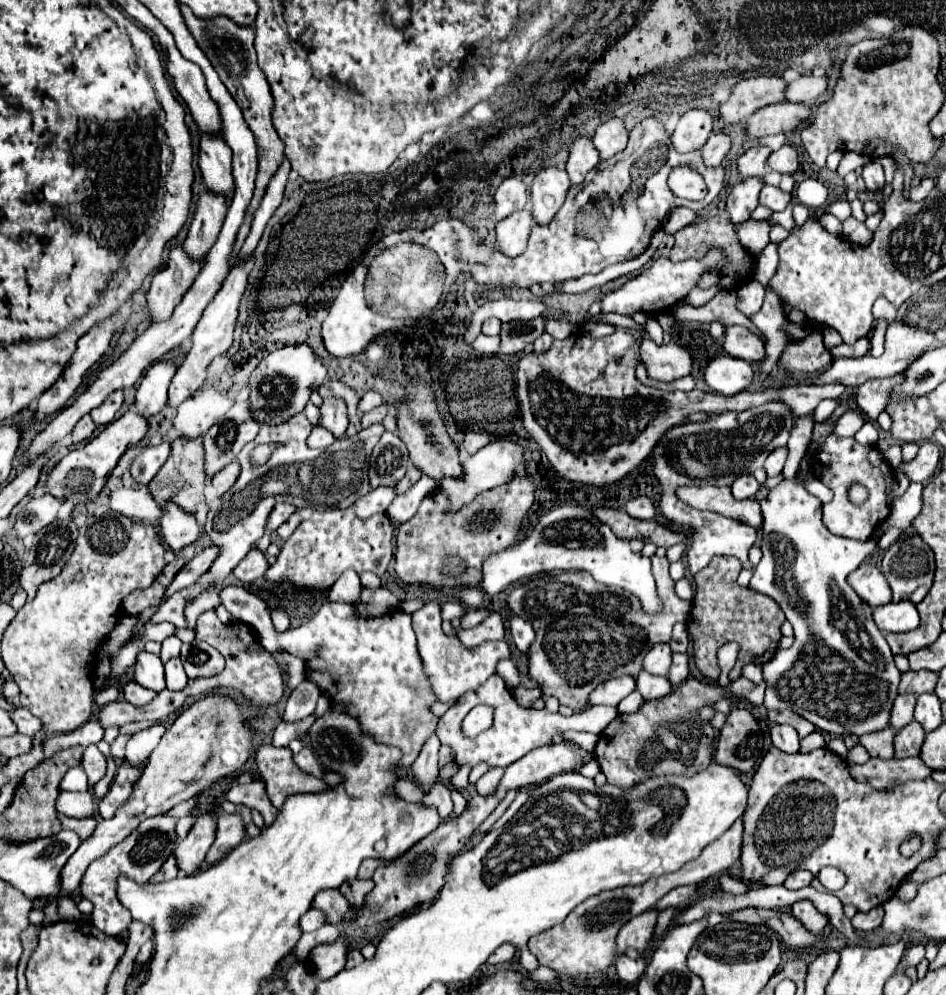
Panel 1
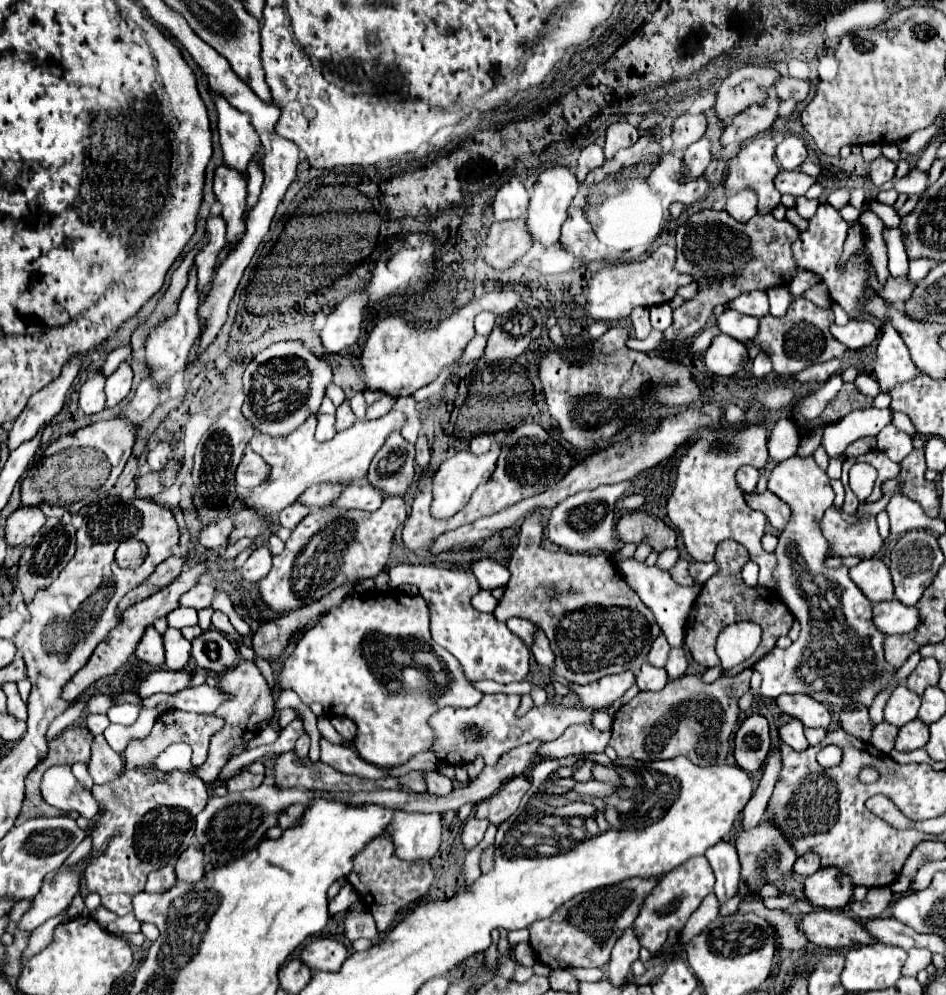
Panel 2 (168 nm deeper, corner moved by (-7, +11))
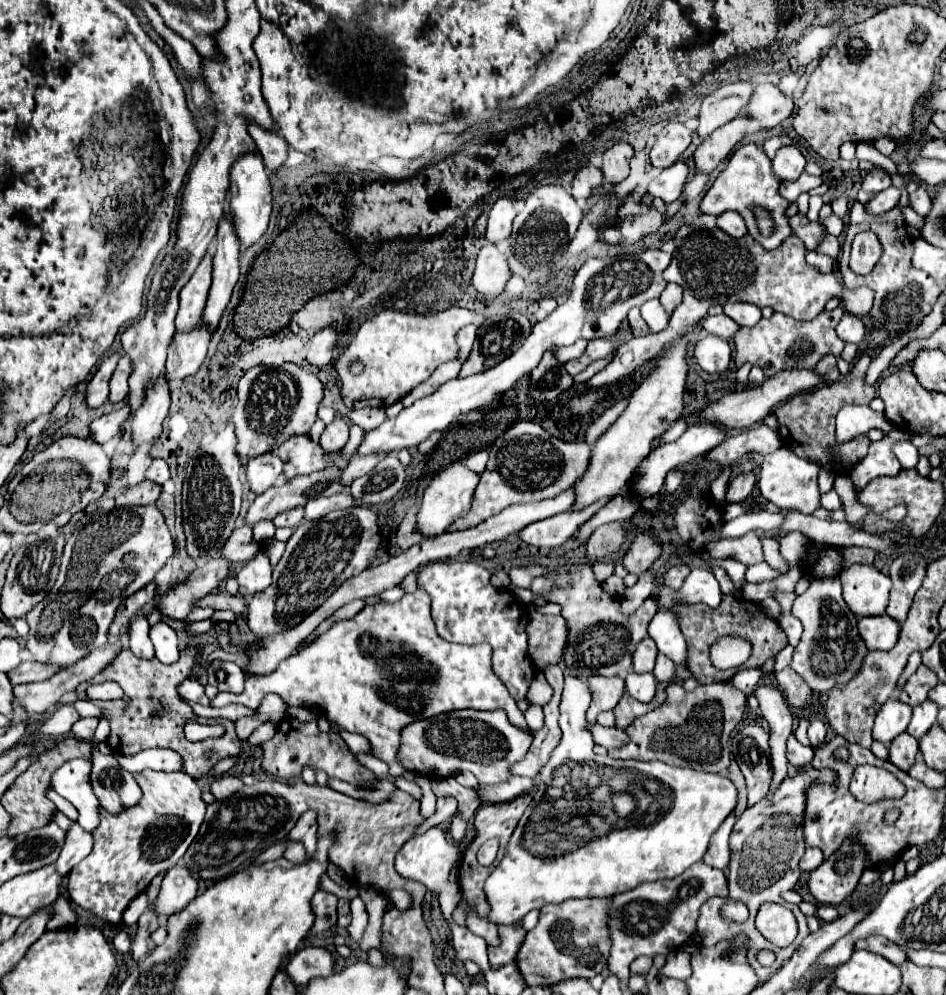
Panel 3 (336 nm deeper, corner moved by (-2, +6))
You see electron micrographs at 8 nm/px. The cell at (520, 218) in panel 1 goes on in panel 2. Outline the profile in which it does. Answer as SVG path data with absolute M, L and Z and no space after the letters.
M525 220L511 222L495 222L487 234L483 260L493 270L511 268L529 248L531 248L529 232L525 232Z

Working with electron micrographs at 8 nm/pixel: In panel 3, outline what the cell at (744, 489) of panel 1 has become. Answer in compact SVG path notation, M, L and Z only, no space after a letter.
M752 473L736 475L726 491L726 503L744 503L756 485L756 477Z

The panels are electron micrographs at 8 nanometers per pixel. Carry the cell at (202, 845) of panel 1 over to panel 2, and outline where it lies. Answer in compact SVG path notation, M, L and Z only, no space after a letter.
M191 846L185 850L185 854L179 856L179 860L175 864L175 874L177 874L177 880L181 880L181 882L187 882L187 884L199 882L205 874L201 848Z

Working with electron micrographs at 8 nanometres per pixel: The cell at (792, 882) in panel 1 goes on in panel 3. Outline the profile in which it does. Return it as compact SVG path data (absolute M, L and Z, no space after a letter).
M808 847L806 853L804 853L804 857L800 859L800 869L802 869L802 871L814 871L822 861L824 861L822 851Z

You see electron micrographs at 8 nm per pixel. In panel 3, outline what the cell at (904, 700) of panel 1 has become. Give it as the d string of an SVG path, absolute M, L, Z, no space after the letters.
M888 699L880 707L880 713L876 715L872 737L882 741L882 743L890 743L896 735L906 731L910 719L912 719L912 707L910 705L904 705L898 699Z

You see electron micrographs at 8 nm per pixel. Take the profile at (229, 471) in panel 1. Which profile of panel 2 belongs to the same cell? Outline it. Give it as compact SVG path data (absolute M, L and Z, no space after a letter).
M247 448L243 460L237 468L237 488L239 488L239 492L251 490L251 488L263 484L267 480L269 472L271 472L271 466L265 460L261 460L261 456L257 452Z

